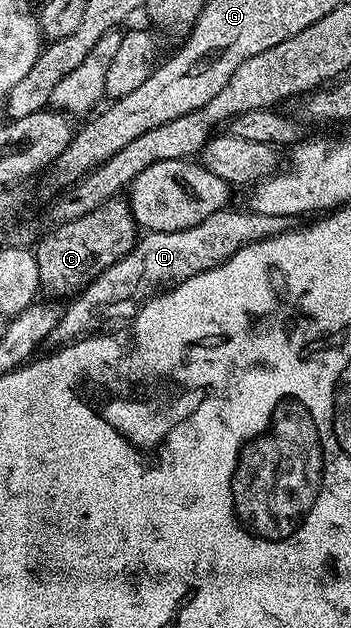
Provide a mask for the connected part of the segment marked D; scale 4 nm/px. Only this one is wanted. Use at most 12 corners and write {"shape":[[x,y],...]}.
{"shape":[[227,206],[191,229],[147,231],[62,308],[49,343],[289,232],[288,216]]}

